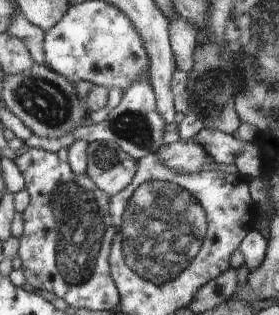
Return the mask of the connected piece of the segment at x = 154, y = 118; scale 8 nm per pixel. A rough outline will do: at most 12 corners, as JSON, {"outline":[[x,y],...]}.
{"outline":[[139,78],[107,120],[59,140],[24,144],[57,153],[77,139],[115,143],[143,160],[165,146],[150,78]]}

